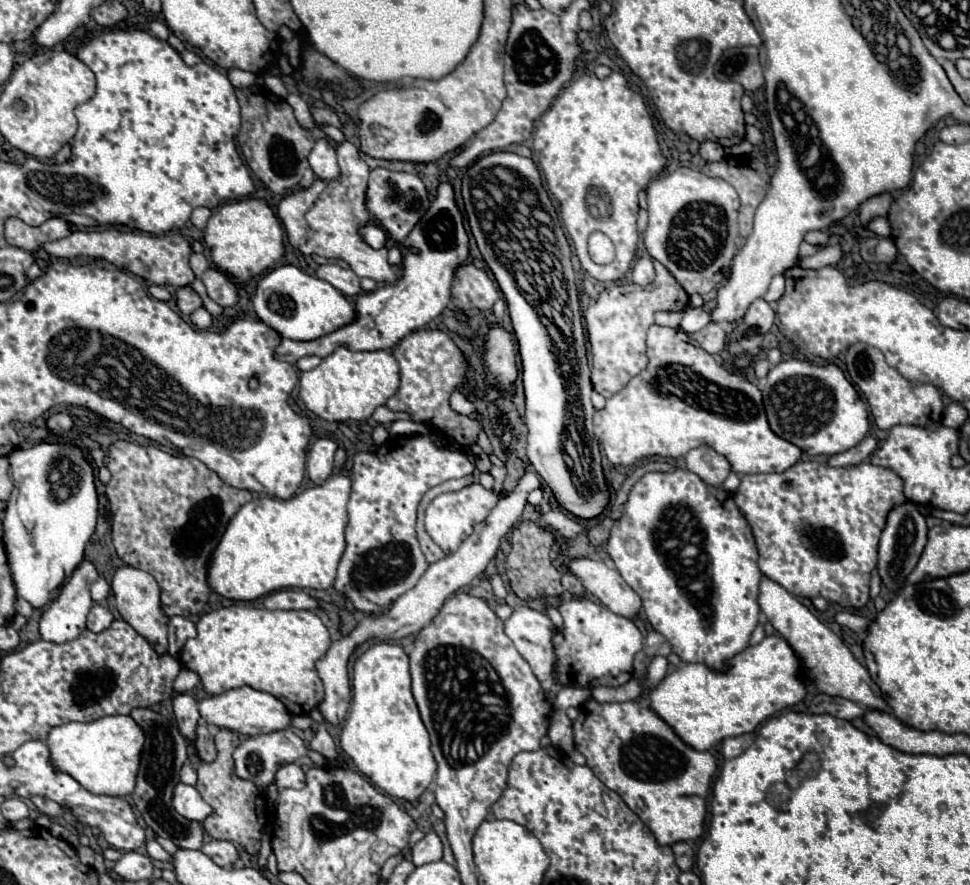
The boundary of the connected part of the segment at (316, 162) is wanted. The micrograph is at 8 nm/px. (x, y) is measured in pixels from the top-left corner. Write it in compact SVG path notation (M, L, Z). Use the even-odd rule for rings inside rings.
M326 139L316 141L316 145L314 145L314 149L308 157L308 163L310 163L314 175L318 179L324 179L324 181L338 177L338 173L340 173L340 167L338 167L338 161L336 161L336 149Z

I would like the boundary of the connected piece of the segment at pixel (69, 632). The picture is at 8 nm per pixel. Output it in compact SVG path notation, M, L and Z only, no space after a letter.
M82 561L78 565L78 569L74 571L74 575L70 577L70 581L62 587L60 595L56 601L52 601L40 619L40 635L44 641L50 643L66 643L66 641L74 641L84 629L86 629L86 617L88 611L92 607L92 599L90 599L90 585L98 579L98 571L92 565L92 561Z

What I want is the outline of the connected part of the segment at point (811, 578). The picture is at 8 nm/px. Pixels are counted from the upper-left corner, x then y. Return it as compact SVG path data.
M800 461L784 473L744 475L742 487L734 491L736 505L748 519L760 553L760 571L798 597L824 597L844 607L864 607L870 599L870 571L876 567L878 539L890 505L906 501L902 479L890 469L872 463L854 467L828 467L816 461Z

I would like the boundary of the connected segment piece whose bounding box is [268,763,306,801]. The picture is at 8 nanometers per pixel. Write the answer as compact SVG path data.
M296 763L282 765L282 767L278 769L278 773L276 773L276 781L274 781L274 785L270 785L270 789L268 789L268 797L274 801L278 789L282 789L282 787L302 789L304 785L306 785L306 775L304 775L304 771L302 771Z

